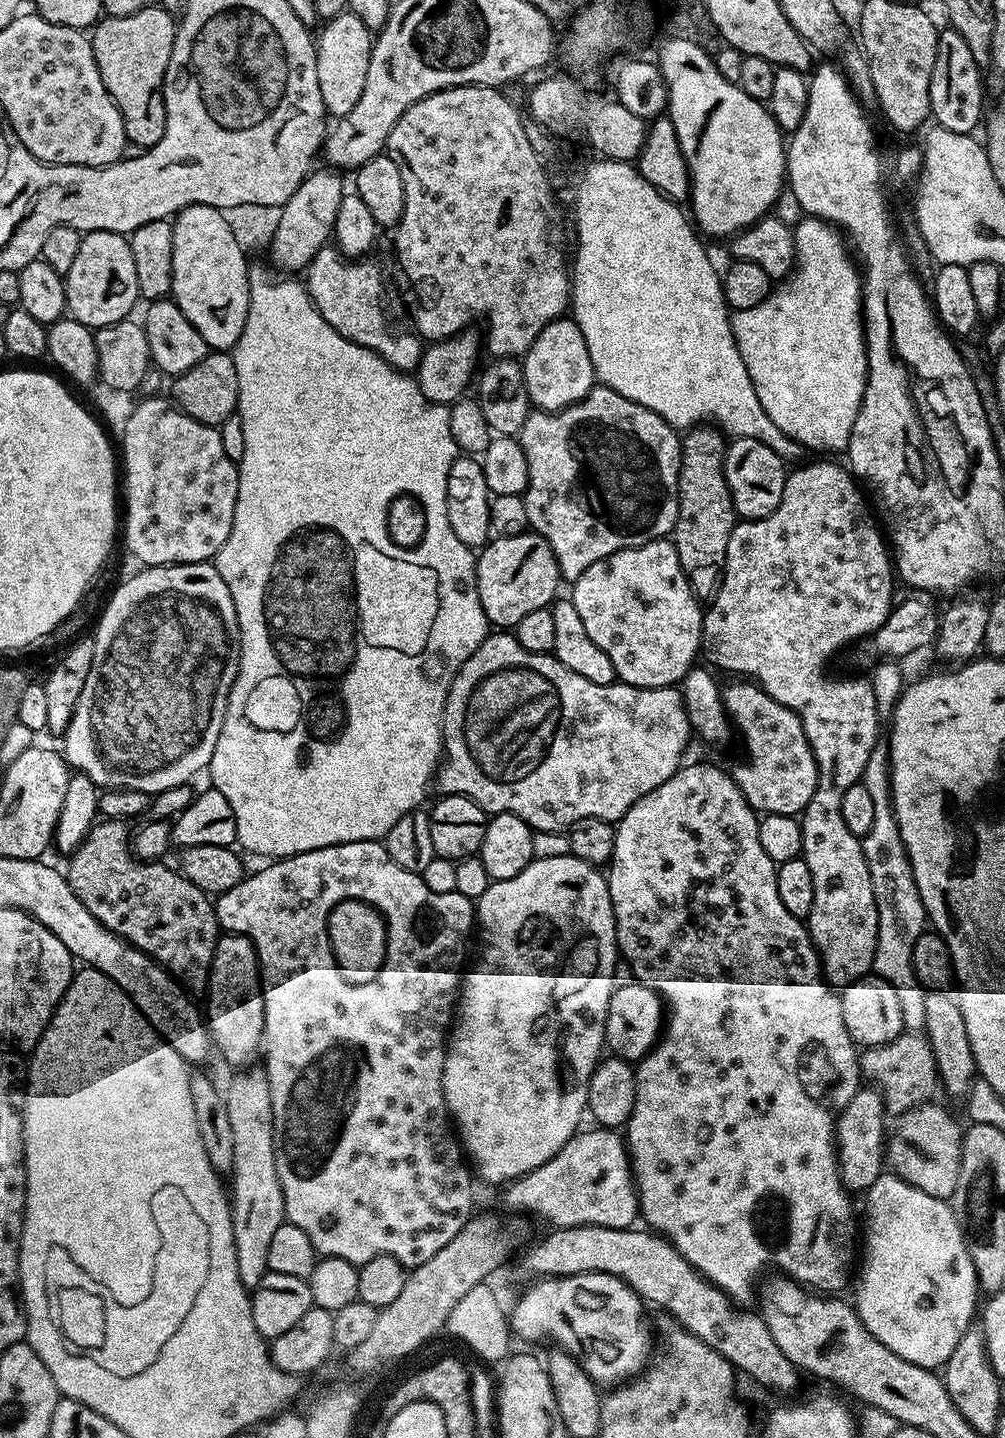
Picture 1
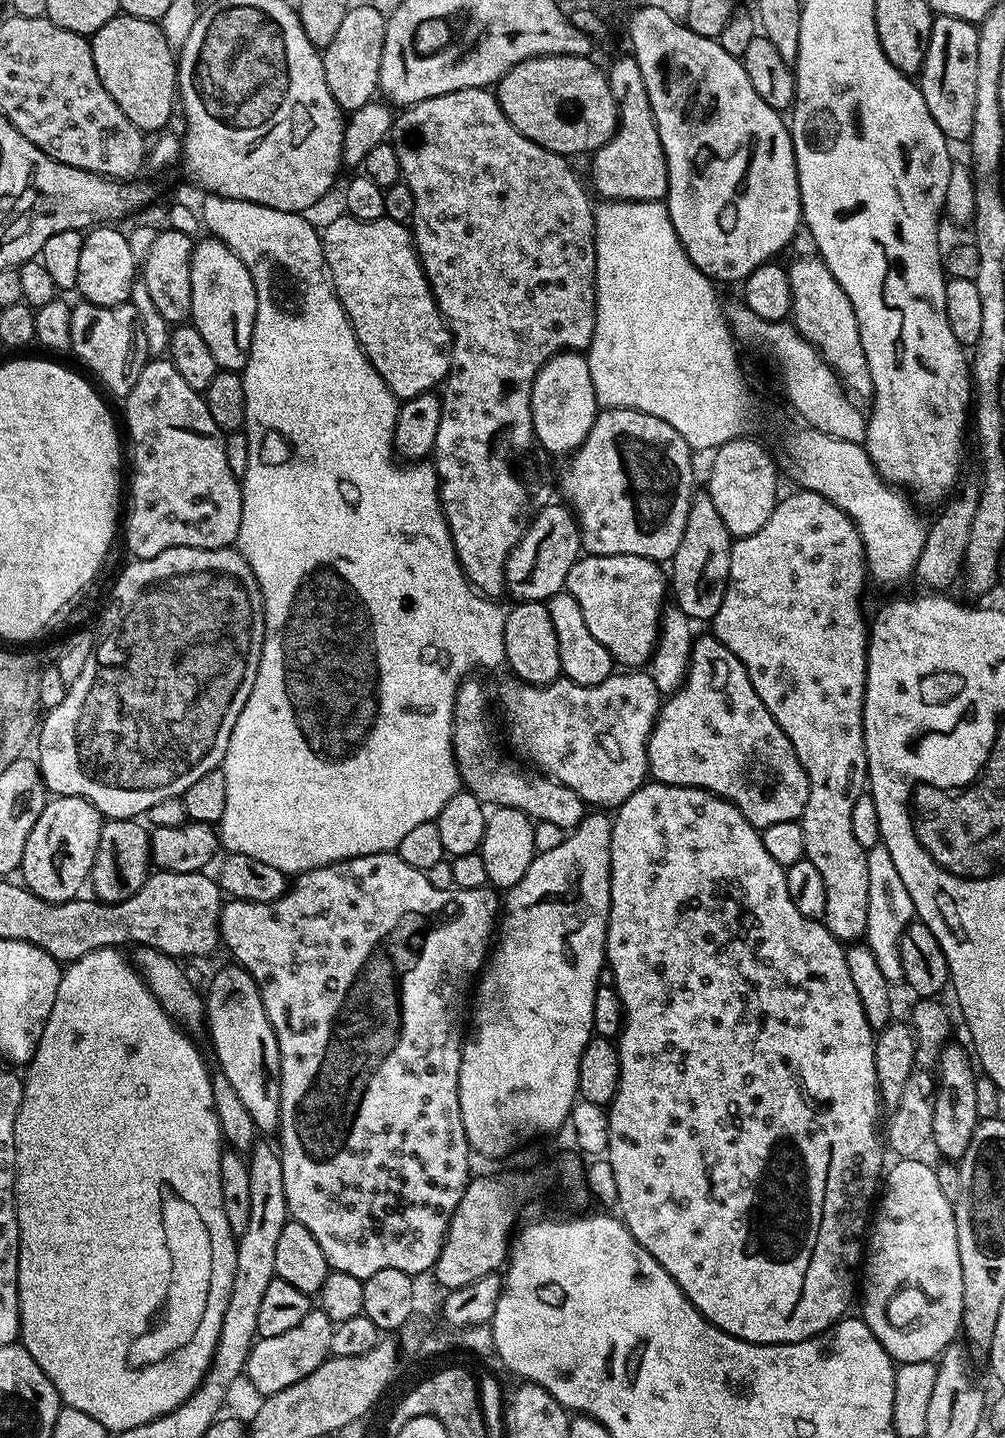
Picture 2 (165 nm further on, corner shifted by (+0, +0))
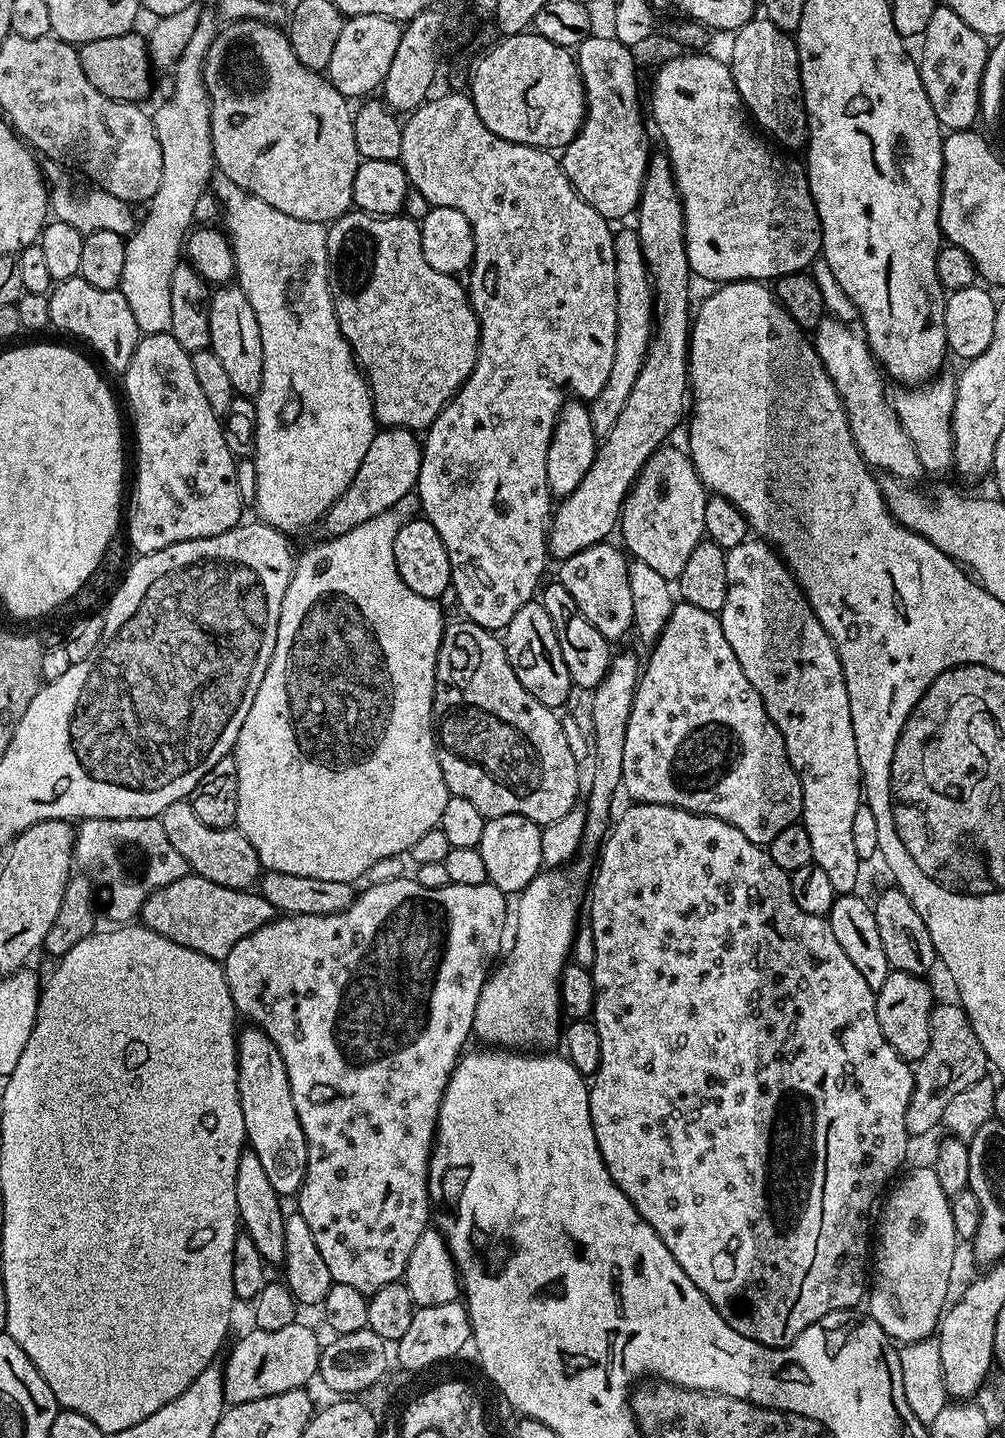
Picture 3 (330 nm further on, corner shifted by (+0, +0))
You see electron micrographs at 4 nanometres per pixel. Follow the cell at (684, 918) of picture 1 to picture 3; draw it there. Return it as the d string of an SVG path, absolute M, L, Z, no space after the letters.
M629 803L629 808L615 817L610 831L604 837L603 845L598 853L598 863L591 877L592 884L592 952L596 957L590 963L592 981L596 987L594 998L594 1010L591 1019L594 1021L601 1042L600 1066L591 1077L588 1089L588 1101L590 1102L590 1118L594 1138L598 1142L598 1150L604 1159L606 1170L610 1170L610 1178L620 1187L622 1194L630 1198L634 1210L645 1220L662 1238L666 1250L674 1254L674 1262L686 1270L686 1278L702 1290L704 1297L718 1310L727 1324L738 1334L750 1338L754 1342L764 1344L768 1348L785 1348L792 1344L806 1326L826 1318L831 1312L846 1312L857 1307L856 1304L865 1299L866 1289L870 1284L870 1249L874 1244L874 1209L881 1199L882 1193L889 1187L888 1179L899 1170L908 1156L908 1143L910 1137L906 1130L906 1106L910 1102L912 1093L913 1065L904 1060L882 1038L882 1026L878 1026L878 1014L876 1013L876 992L870 986L866 986L862 974L850 963L850 958L838 946L838 938L834 938L834 930L830 930L827 919L814 914L806 914L806 910L798 910L798 902L794 902L794 894L790 894L789 873L774 866L774 858L761 845L750 842L742 830L734 830L730 822L722 822L713 816L694 814L690 810L682 810L665 804L638 804Z

